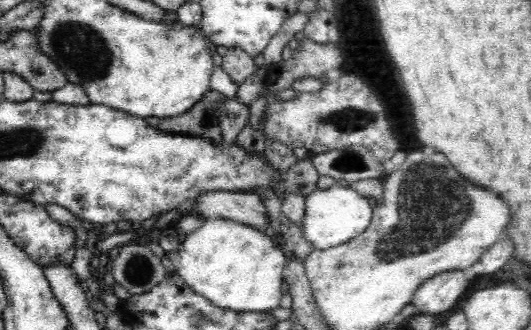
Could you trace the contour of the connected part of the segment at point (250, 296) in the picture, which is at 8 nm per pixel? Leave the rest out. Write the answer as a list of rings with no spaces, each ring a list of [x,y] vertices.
[[[205,219],[199,228],[186,234],[178,250],[176,273],[195,293],[204,296],[211,303],[235,312],[268,313],[273,308],[280,307],[279,303],[283,296],[282,272],[287,264],[287,256],[264,231],[229,219]]]

